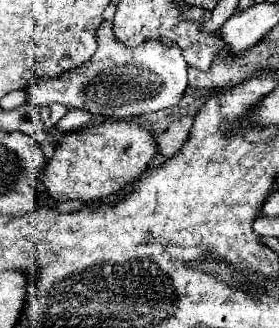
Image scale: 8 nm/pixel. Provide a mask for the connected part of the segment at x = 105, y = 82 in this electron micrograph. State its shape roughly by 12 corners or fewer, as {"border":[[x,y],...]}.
{"border":[[105,20],[95,58],[35,80],[27,102],[123,120],[175,106],[179,46],[129,48]]}

